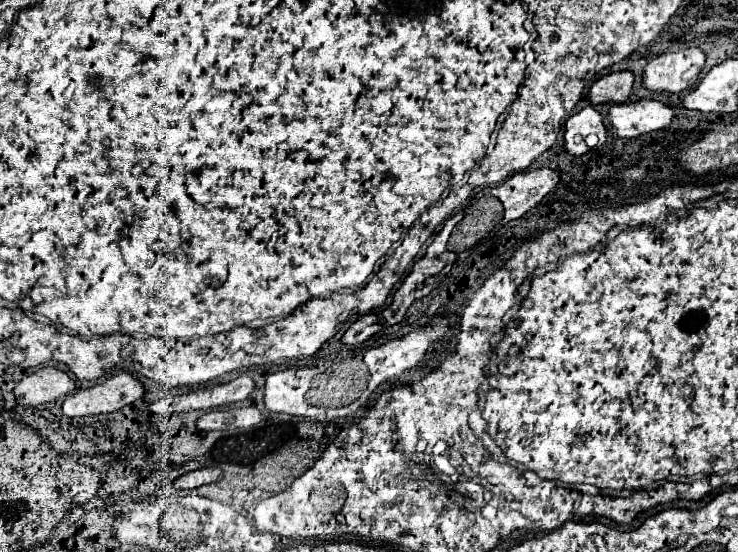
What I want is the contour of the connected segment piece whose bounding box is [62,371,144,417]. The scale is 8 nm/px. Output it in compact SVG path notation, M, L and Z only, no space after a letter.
M120 371L100 385L70 393L62 403L62 411L68 417L112 413L126 405L132 405L142 395L144 395L142 383L134 379L130 373Z

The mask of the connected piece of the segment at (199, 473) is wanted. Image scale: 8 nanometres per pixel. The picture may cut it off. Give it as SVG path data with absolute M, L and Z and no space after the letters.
M202 467L202 469L196 469L196 471L190 471L182 477L176 479L176 487L178 489L196 489L200 485L208 485L208 483L214 483L222 477L222 469L218 467Z

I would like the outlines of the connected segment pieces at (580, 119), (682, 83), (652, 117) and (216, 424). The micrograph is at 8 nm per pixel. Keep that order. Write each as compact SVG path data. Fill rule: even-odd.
M584 107L582 111L574 113L566 121L566 133L564 133L564 151L570 155L584 155L588 151L586 137L594 133L598 135L600 143L606 141L606 127L602 123L602 115L594 111L592 107Z
M684 47L652 59L642 75L642 83L654 93L680 93L698 81L706 55L698 47Z
M640 99L634 103L620 103L608 109L610 123L618 137L636 139L650 131L666 129L674 111L656 99Z
M208 411L208 413L204 413L204 415L196 421L196 427L198 427L200 431L220 429L222 425L226 425L222 417L224 417L224 413L222 413L222 411Z

